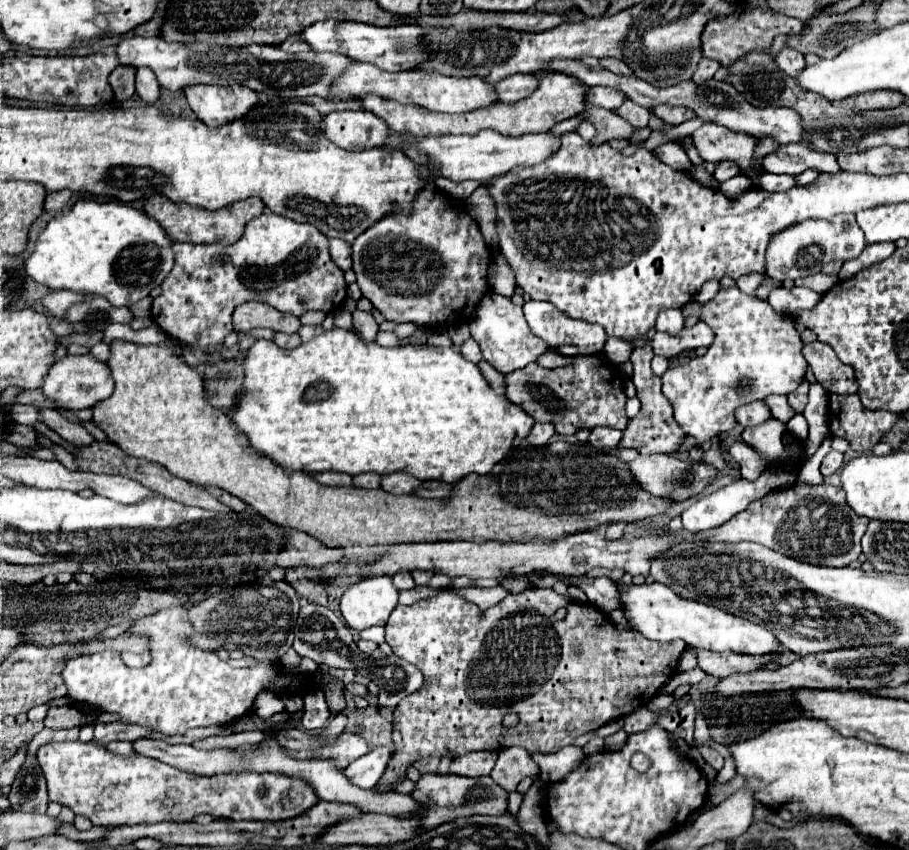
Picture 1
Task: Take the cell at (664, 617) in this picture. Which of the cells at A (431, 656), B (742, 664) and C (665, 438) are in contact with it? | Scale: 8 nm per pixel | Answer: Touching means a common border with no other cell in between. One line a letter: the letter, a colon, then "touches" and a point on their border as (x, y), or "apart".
A: touches (658, 640)
B: touches (735, 652)
C: apart

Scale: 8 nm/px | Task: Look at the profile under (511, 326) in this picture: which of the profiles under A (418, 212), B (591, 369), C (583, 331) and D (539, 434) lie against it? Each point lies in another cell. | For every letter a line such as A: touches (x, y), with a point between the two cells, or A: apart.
A: touches (476, 307)
B: touches (520, 368)
C: touches (531, 329)
D: apart

